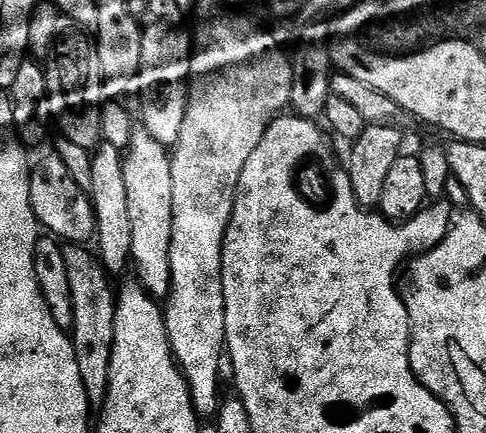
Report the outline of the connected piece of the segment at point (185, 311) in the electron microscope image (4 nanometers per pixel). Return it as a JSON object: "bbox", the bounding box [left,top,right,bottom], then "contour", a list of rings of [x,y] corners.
{"bbox":[164,18,293,416],"contour":[[[213,18],[205,27],[202,28],[198,34],[195,34],[195,49],[193,52],[193,63],[191,64],[191,75],[193,77],[191,85],[189,87],[189,103],[187,104],[187,116],[183,120],[183,132],[179,132],[179,140],[177,145],[172,147],[171,157],[173,163],[171,164],[171,185],[173,195],[175,200],[171,207],[171,212],[173,213],[173,223],[171,224],[171,290],[169,291],[169,297],[167,299],[167,309],[164,311],[165,316],[165,327],[169,333],[169,342],[173,346],[173,355],[177,357],[177,365],[180,366],[183,373],[185,373],[185,379],[189,381],[189,391],[191,392],[191,400],[193,401],[193,407],[197,409],[198,415],[209,416],[216,415],[219,409],[219,397],[217,398],[217,373],[221,370],[221,362],[223,366],[223,359],[227,354],[227,347],[225,345],[225,329],[227,328],[227,312],[225,311],[225,297],[223,296],[223,276],[221,275],[221,269],[223,268],[223,240],[225,239],[225,233],[229,227],[229,221],[233,215],[233,205],[237,199],[237,189],[239,188],[239,176],[243,176],[243,167],[247,164],[247,159],[250,158],[251,152],[255,152],[255,148],[259,148],[259,140],[263,140],[263,132],[267,132],[267,128],[273,123],[273,121],[279,117],[282,117],[290,109],[291,106],[291,80],[293,79],[293,63],[291,61],[290,55],[284,54],[283,51],[277,47],[277,42],[268,34],[265,30],[260,30],[253,22],[248,22],[245,18]]]}

